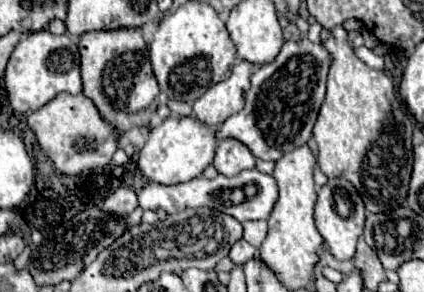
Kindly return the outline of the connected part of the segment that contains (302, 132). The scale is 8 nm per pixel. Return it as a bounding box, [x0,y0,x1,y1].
[217,39,331,161]

